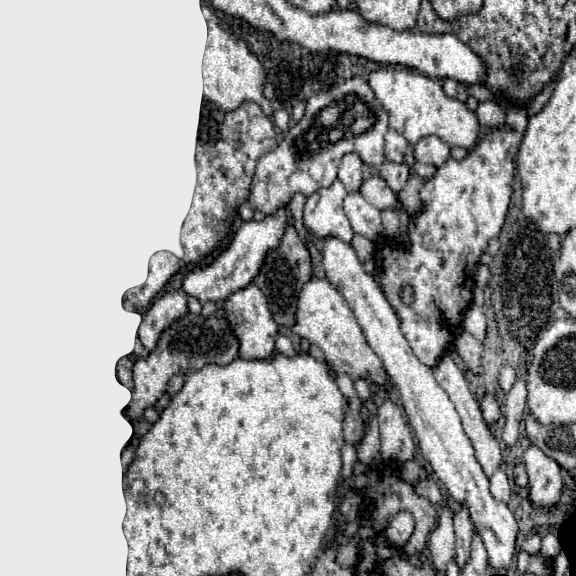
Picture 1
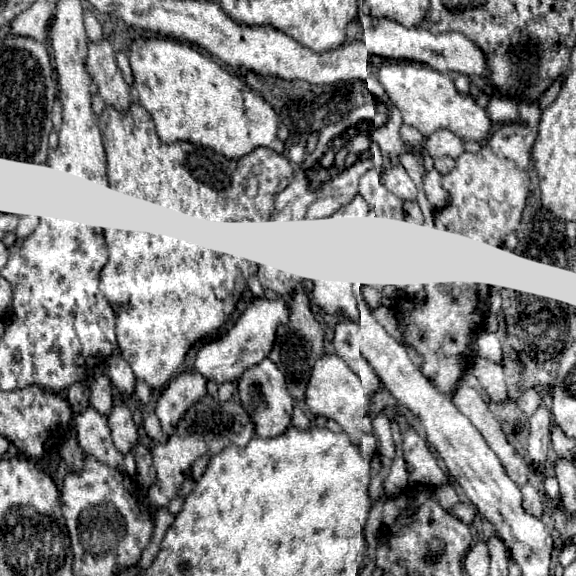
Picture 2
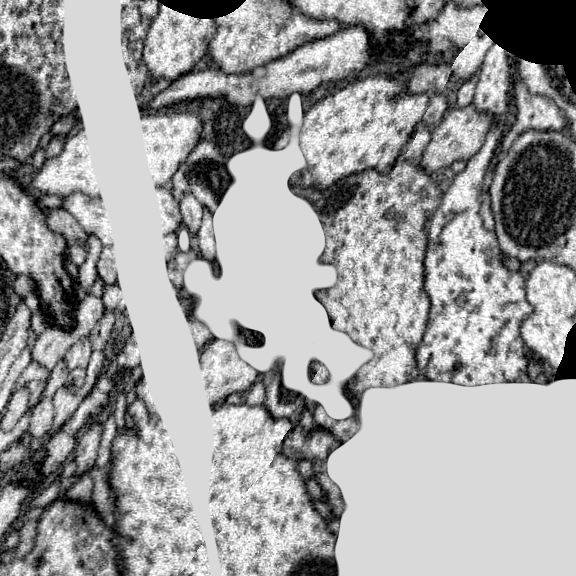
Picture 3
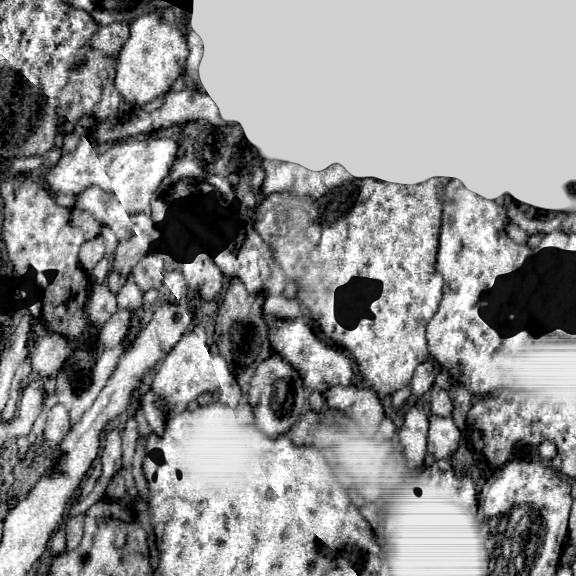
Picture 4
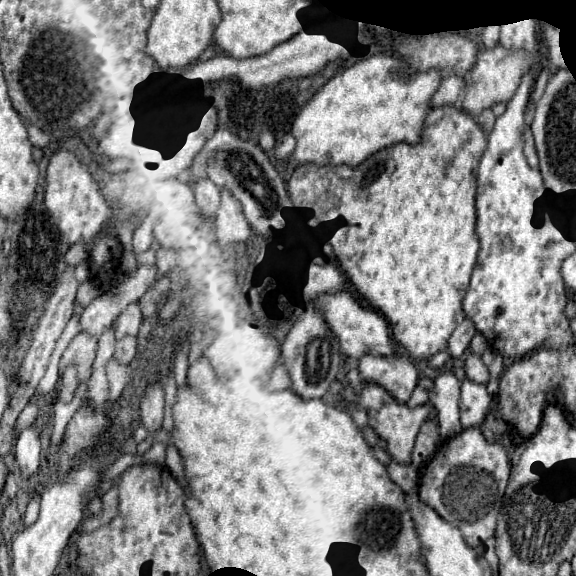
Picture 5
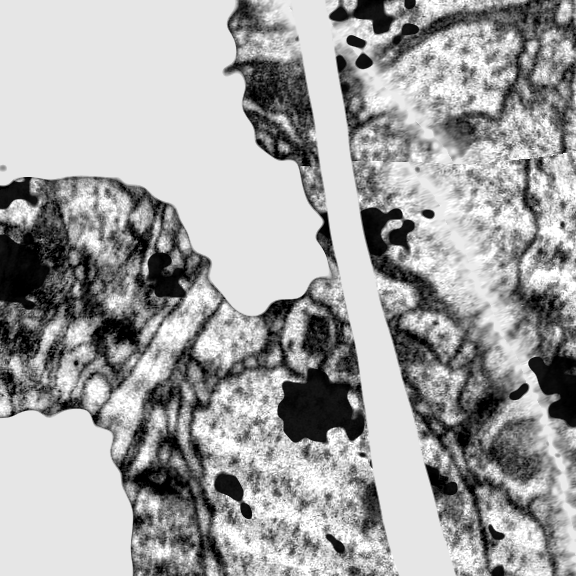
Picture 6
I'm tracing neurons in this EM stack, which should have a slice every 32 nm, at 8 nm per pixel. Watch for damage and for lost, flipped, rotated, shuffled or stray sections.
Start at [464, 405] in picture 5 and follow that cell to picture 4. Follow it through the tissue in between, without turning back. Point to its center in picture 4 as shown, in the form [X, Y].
[443, 439]

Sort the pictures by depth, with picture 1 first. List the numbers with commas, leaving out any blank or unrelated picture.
1, 2, 6, 4, 3, 5

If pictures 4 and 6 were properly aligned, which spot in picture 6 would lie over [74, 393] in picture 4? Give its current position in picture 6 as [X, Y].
[113, 360]

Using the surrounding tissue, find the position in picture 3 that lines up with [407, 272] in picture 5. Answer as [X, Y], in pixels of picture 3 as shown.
[360, 324]

